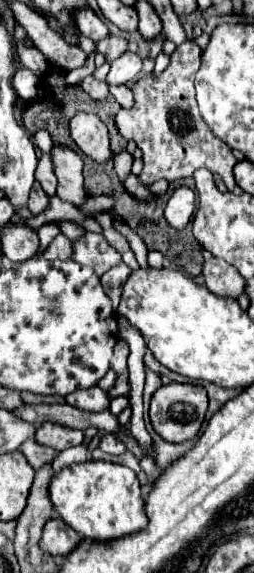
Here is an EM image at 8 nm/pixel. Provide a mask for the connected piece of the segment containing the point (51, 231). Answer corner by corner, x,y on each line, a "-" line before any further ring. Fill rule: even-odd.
45,223
43,227
39,227
37,229
37,233
39,233
39,239
41,239
41,245
39,245
39,251
37,251
37,255
35,257
41,257
43,255
43,251
49,247
49,243
60,234
60,229
58,229
57,225
53,225
53,223

